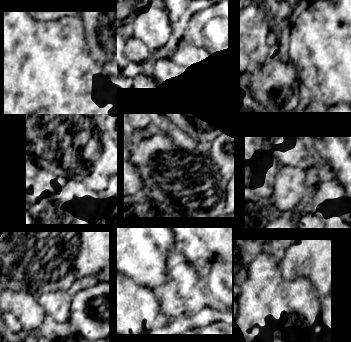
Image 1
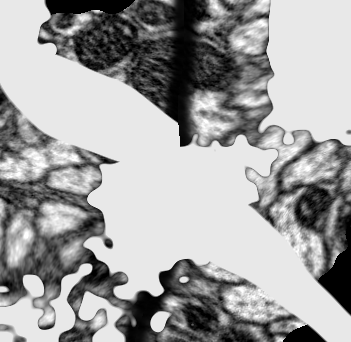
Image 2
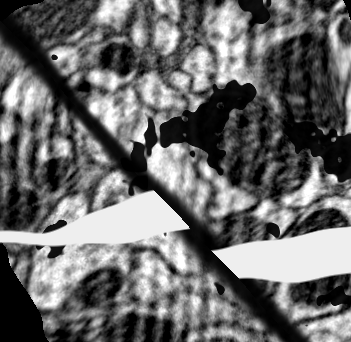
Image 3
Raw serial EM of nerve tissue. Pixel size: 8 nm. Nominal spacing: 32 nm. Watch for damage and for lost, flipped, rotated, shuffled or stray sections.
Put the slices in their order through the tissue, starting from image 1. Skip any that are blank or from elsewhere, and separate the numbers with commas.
1, 3, 2

